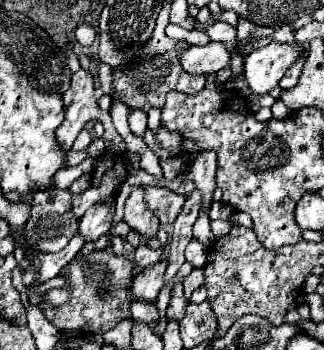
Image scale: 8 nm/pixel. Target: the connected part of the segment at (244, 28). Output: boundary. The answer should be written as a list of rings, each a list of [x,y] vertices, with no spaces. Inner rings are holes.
[[[240,19],[240,23],[238,23],[238,39],[240,39],[240,41],[272,37],[272,33],[274,33],[272,27],[258,27],[258,25],[250,23],[248,19]]]

